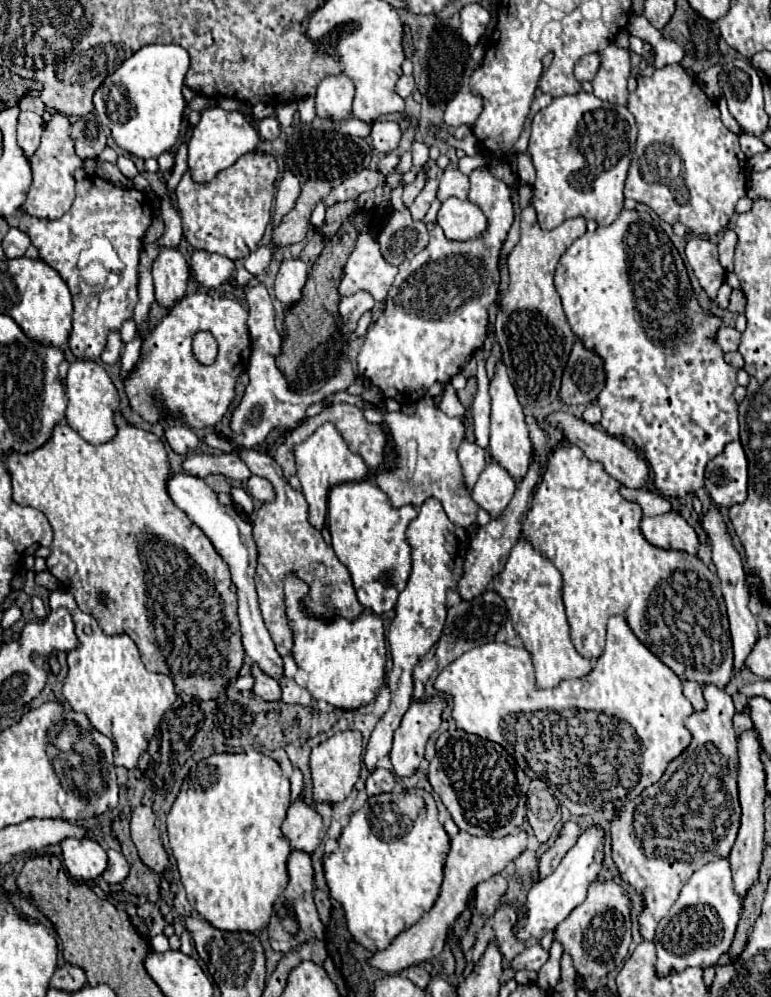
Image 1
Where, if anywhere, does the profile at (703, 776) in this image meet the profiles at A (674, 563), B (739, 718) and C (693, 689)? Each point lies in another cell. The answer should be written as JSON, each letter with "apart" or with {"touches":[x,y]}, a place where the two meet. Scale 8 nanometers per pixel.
{"A":{"touches":[714,685]},"B":{"touches":[734,727]},"C":{"touches":[705,702]}}

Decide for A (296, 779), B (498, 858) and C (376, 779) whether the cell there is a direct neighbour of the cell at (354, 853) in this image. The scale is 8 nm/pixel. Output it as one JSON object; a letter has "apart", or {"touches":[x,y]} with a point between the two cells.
{"A":"apart","B":{"touches":[438,894]},"C":{"touches":[380,793]}}

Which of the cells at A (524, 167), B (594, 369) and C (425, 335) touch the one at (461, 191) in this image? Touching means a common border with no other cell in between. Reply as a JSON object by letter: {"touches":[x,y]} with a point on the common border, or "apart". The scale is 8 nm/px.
{"A":"apart","B":"apart","C":{"touches":[469,186]}}

